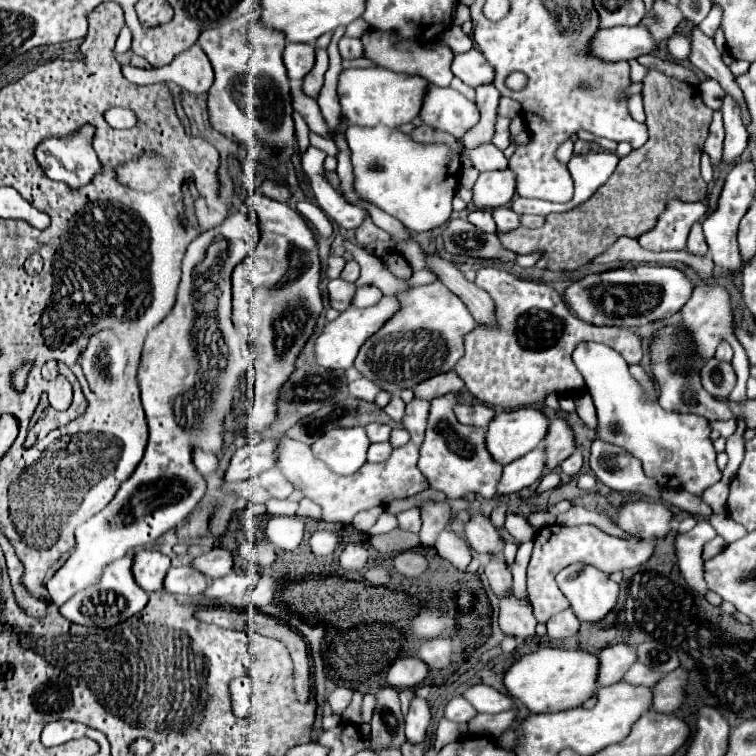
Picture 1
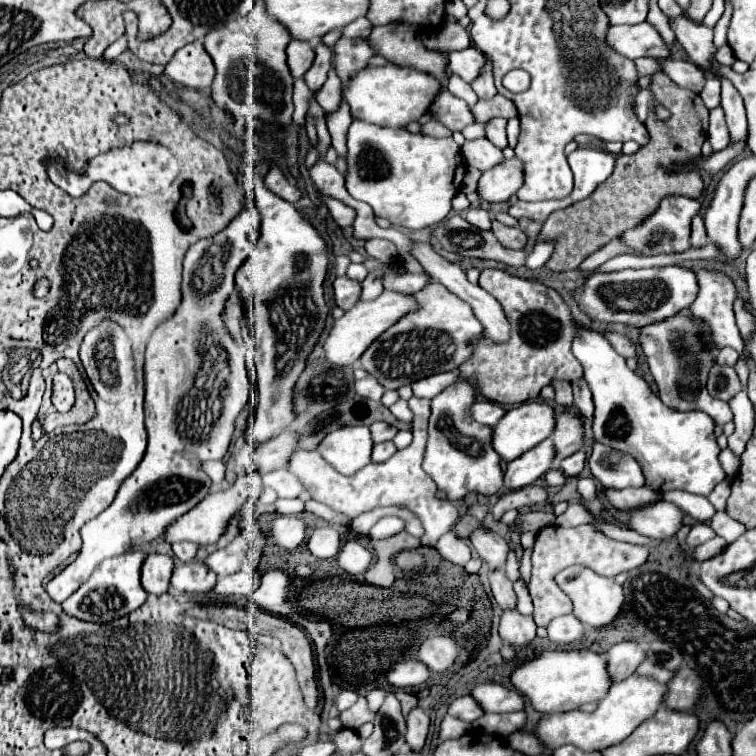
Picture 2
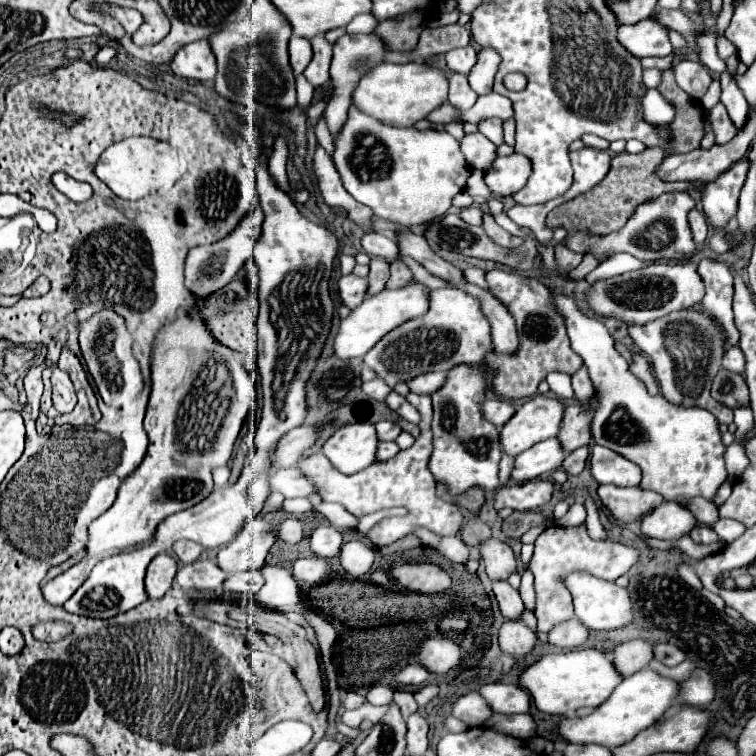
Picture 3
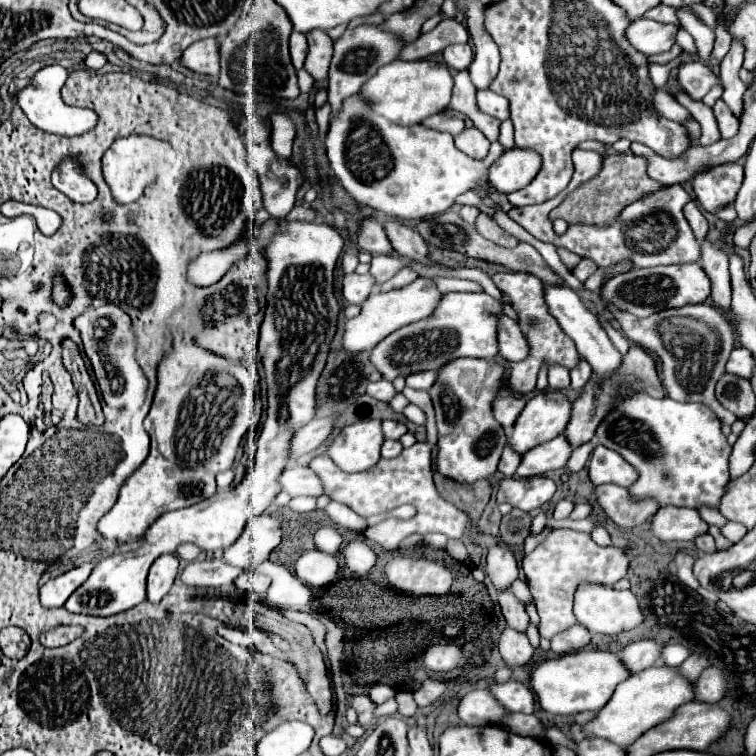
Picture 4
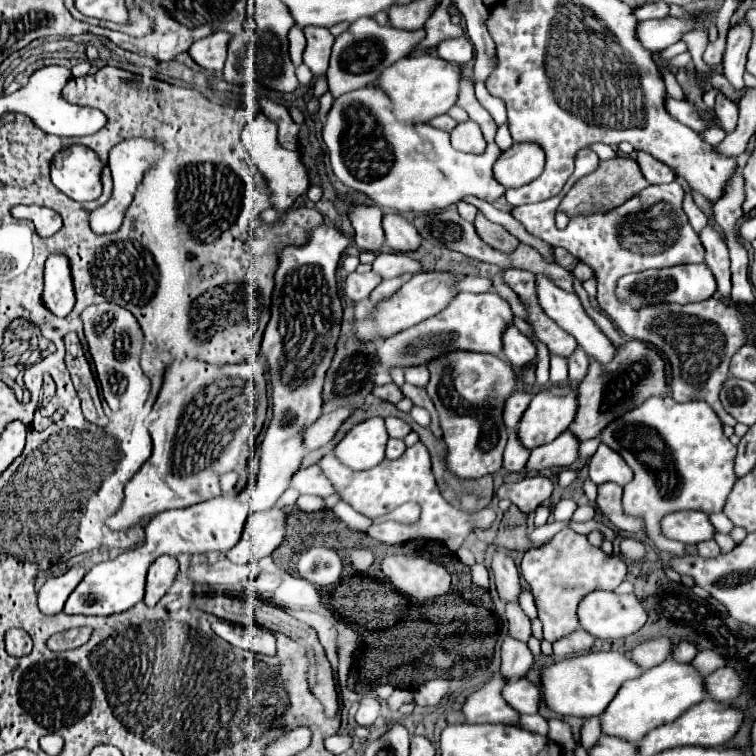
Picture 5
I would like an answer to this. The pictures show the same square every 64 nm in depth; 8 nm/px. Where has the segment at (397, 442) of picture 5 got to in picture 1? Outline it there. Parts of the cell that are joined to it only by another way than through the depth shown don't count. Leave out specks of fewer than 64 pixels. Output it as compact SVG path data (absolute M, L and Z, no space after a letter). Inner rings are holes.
M382 442L382 444L372 444L368 450L368 462L384 462L392 454L392 444Z

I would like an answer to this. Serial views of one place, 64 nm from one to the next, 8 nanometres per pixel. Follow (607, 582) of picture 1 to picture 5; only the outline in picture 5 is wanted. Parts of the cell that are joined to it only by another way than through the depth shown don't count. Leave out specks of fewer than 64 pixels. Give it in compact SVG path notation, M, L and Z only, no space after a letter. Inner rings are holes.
M590 592L578 608L580 626L594 638L618 640L638 632L646 612L634 594Z

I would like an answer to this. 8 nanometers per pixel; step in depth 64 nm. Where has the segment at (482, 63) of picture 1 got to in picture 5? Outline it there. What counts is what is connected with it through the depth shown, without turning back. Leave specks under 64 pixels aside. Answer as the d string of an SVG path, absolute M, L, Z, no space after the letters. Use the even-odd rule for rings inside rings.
M460 36L460 38L450 38L450 40L444 40L436 46L436 52L440 58L448 60L448 62L458 62L458 64L466 64L470 58L472 58L472 42L466 38L466 36Z

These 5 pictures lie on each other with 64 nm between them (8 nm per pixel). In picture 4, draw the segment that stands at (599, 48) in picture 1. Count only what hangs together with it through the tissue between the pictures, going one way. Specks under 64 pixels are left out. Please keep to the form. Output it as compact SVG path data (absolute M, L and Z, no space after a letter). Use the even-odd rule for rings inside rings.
M640 18L630 24L628 40L636 50L644 52L646 56L652 56L670 50L672 44L676 42L678 30L680 28L676 24L662 24L656 20Z

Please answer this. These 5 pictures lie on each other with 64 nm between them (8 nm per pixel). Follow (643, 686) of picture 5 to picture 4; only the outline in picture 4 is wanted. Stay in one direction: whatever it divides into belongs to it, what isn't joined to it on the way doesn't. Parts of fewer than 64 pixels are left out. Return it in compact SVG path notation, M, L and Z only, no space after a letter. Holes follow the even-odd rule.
M652 666L652 668L646 668L644 672L632 674L628 680L624 680L616 688L610 702L598 712L598 716L592 722L588 722L586 726L578 726L578 724L572 726L572 736L574 736L574 740L580 742L584 738L584 734L592 732L598 738L612 740L620 746L630 746L646 730L670 720L674 716L674 710L680 704L686 704L692 700L694 700L694 684L690 680L686 680L678 672L678 668Z

